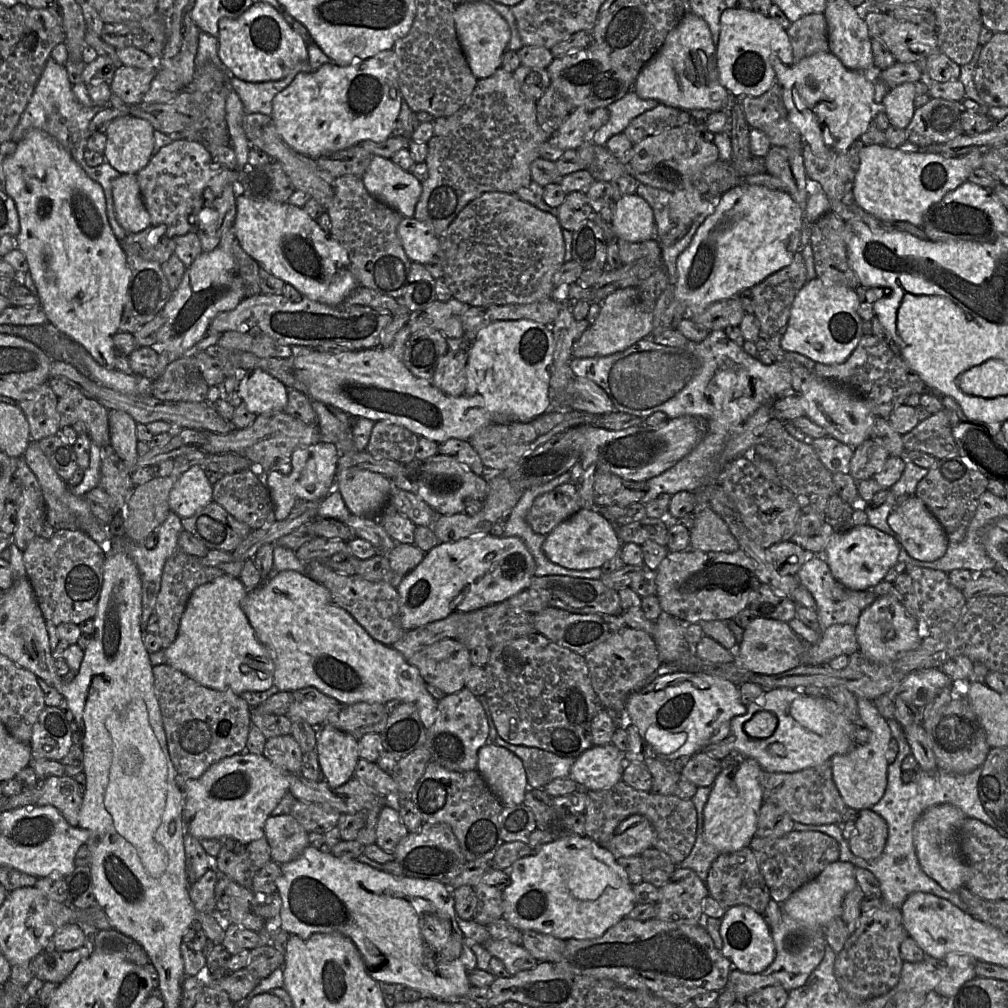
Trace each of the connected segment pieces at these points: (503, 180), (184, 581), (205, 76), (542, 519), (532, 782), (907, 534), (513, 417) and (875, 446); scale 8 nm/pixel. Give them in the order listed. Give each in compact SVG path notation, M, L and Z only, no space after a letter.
M502 67L496 70L496 72L485 79L478 79L476 86L467 100L467 102L453 115L448 117L434 118L432 120L434 127L433 135L427 142L428 152L424 163L428 168L428 177L424 180L422 185L422 192L415 207L414 218L419 221L423 221L428 224L434 233L439 237L456 218L459 212L472 200L479 197L486 192L504 192L504 193L516 193L520 188L528 186L531 181L530 164L537 158L539 158L540 146L548 141L549 137L546 132L541 128L537 121L536 115L536 102L528 99L520 90L519 85L514 78L514 75L505 71Z
M178 549L164 564L154 611L158 617L159 632L157 635L161 638L162 649L168 648L175 641L182 614L192 592L199 586L224 575L221 569L202 564L201 558Z
M200 31L195 57L194 78L188 88L199 105L199 118L179 132L180 139L200 142L204 145L230 145L226 121L226 101L232 90L231 75L218 56L217 37Z
M567 482L538 496L526 521L535 533L547 535L580 509L581 501L576 487L572 482Z
M500 736L494 744L504 747L518 756L524 766L528 789L543 788L557 778L567 778L577 758L561 757L546 750L534 747L513 745Z
M916 495L895 507L887 522L911 558L932 562L946 553L949 541L944 528Z
M527 319L495 321L483 328L469 344L465 395L481 395L492 422L509 424L530 422L550 409L549 387L555 340L551 325Z
M870 437L854 448L849 474L856 482L870 479L889 457L889 452Z

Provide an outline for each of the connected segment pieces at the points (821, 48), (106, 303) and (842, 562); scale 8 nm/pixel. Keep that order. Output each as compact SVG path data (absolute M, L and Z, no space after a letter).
M822 13L807 14L792 22L786 30L793 54L793 64L803 58L829 51L827 22Z
M39 129L26 132L15 152L5 158L3 170L4 190L14 200L19 216L16 246L27 258L39 304L49 324L81 345L100 365L114 369L113 336L119 331L131 271L121 242L109 224L102 186L91 179L54 138Z
M866 524L835 532L821 556L827 562L833 577L845 589L865 591L882 582L889 569L900 560L900 547L893 536Z

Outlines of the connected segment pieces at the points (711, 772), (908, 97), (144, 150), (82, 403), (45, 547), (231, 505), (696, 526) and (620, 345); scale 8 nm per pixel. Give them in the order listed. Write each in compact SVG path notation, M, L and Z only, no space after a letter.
M699 751L682 764L681 779L699 787L711 787L722 769L722 761Z
M913 82L900 84L889 90L882 104L886 108L891 126L901 129L908 127L916 111L915 97L916 86Z
M132 115L115 118L105 132L106 161L121 174L137 175L152 157L154 131L146 119Z
M69 387L65 395L58 400L57 412L59 415L60 430L65 426L71 426L77 421L82 421L87 425L88 435L94 444L103 449L110 446L110 411L98 400L85 396L75 387Z
M56 530L50 539L45 539L40 535L29 542L23 551L23 562L26 575L46 621L51 622L54 626L62 623L79 625L83 621L95 617L103 583L104 561L105 553L101 546L83 531Z
M250 469L224 475L213 484L213 501L252 530L276 520L267 487Z
M709 507L691 517L690 546L703 552L732 553L740 549L728 525Z
M636 287L622 288L608 295L600 303L600 312L595 322L574 342L572 356L585 358L611 355L648 338L652 331L652 313L639 304L639 290Z

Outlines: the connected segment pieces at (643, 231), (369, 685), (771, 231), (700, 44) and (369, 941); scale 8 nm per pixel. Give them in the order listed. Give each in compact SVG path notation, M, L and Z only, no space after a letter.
M637 194L624 195L616 201L612 227L616 241L642 242L656 237L653 210Z
M276 572L263 585L249 591L241 607L258 640L274 664L274 685L280 691L314 687L341 704L383 703L397 699L414 703L429 729L437 718L438 700L427 690L418 669L403 655L374 638L332 599L328 589L307 574Z
M742 184L723 193L717 201L714 212L707 216L705 221L698 228L689 246L679 255L677 260L677 276L676 279L672 281L674 283L676 297L686 305L686 318L700 314L710 304L716 301L738 297L741 293L749 292L752 287L762 282L769 275L788 266L794 254L800 251L803 222L804 210L785 191L771 189L766 186Z
M692 11L685 13L679 24L669 32L658 52L639 72L634 91L641 99L654 99L683 110L709 109L716 112L724 109L730 93L719 81L716 48L708 24Z
M307 846L298 858L279 865L281 867L281 875L276 879L275 883L282 901L279 914L280 929L287 931L289 934L297 935L302 939L308 939L315 933L342 934L348 937L357 947L369 974L377 982L403 985L419 991L423 994L423 997L432 997L446 1002L466 1001L466 995L472 986L468 975L470 971L477 967L477 957L468 946L466 938L459 928L454 909L453 891L448 885L432 879L395 876L384 870L361 863L356 859L341 859L326 850L317 849L312 846Z

